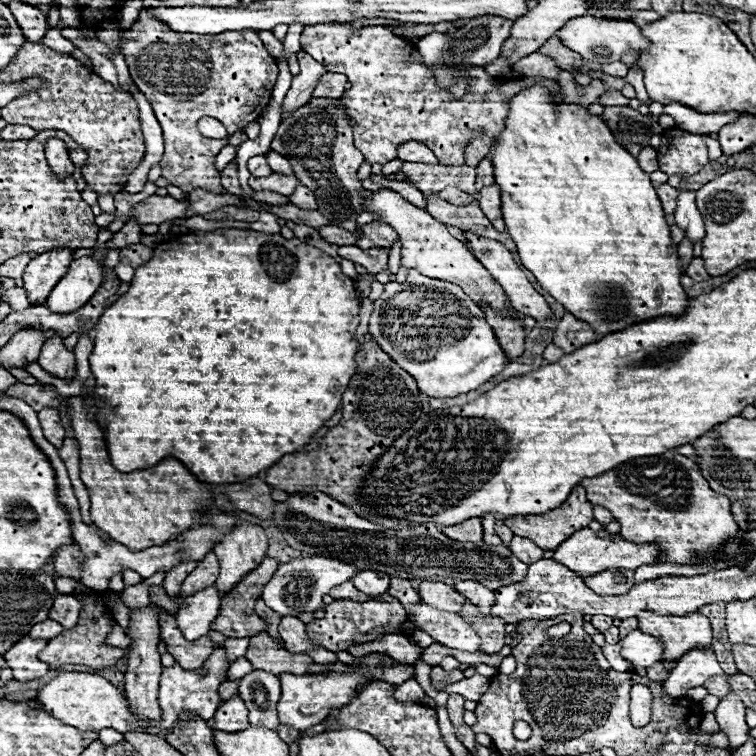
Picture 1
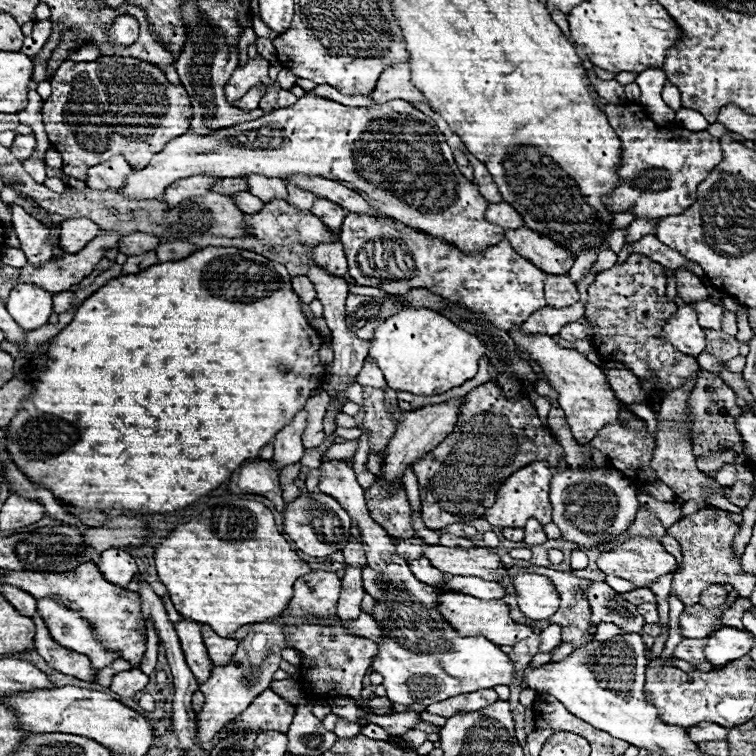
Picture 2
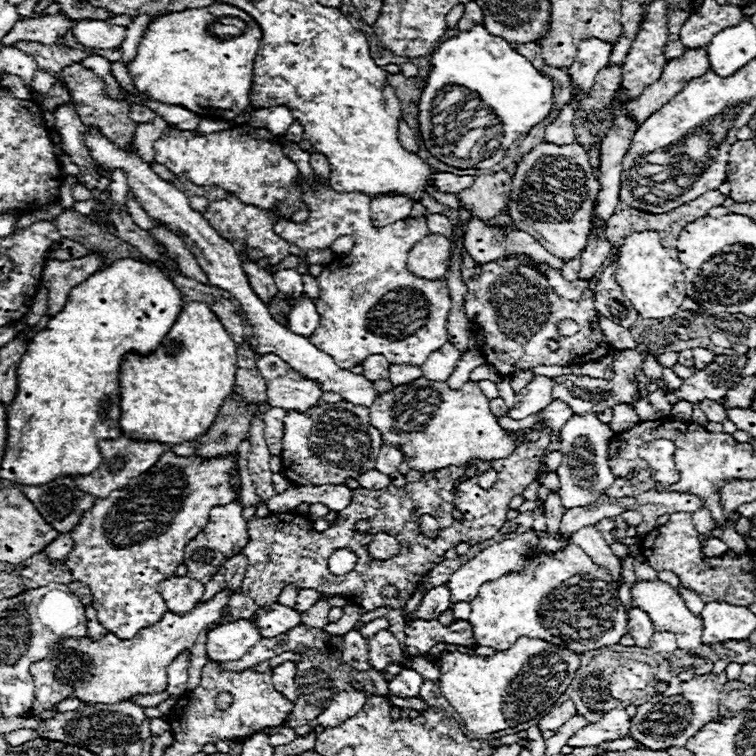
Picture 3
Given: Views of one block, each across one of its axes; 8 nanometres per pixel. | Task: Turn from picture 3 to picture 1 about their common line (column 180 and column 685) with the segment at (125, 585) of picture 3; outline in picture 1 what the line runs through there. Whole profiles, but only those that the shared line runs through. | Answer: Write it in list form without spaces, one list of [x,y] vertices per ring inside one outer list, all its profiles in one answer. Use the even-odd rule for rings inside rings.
[[[676,450],[624,462],[606,474],[582,480],[580,486],[592,504],[608,508],[622,524],[622,538],[636,544],[660,544],[660,562],[692,564],[696,560],[692,552],[714,554],[738,532],[730,514],[730,500],[714,492],[702,478],[698,464]]]

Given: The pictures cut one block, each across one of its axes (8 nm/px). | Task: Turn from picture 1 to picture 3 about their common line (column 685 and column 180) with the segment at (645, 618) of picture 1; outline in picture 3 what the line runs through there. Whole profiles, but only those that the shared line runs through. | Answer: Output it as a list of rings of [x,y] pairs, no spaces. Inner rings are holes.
[[[222,590],[212,600],[196,606],[192,614],[180,616],[166,612],[162,622],[138,630],[132,640],[120,640],[116,634],[106,634],[100,642],[92,642],[88,638],[64,642],[58,650],[54,650],[54,654],[50,654],[50,658],[30,666],[36,682],[34,712],[42,714],[70,694],[76,694],[76,698],[92,704],[118,704],[134,694],[164,692],[168,686],[166,668],[170,662],[174,662],[182,652],[188,652],[200,632],[224,618],[230,596],[230,590]]]

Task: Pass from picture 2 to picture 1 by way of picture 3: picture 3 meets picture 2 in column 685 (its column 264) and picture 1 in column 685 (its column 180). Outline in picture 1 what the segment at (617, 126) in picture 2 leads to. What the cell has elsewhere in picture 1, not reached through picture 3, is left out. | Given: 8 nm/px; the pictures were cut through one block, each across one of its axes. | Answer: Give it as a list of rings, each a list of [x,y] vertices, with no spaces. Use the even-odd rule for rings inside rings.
[[[680,128],[664,130],[656,148],[660,170],[668,176],[694,176],[708,164],[706,138]]]

